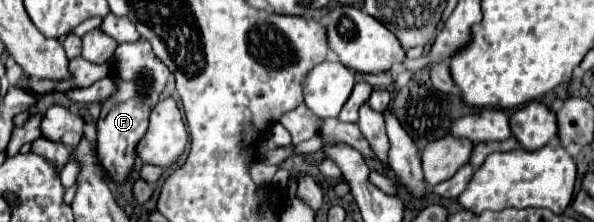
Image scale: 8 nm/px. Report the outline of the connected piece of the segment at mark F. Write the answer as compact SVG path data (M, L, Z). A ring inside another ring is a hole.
M140 39L130 45L118 45L114 53L114 69L116 69L114 79L118 81L118 91L112 95L112 99L102 103L102 113L98 119L96 153L108 177L114 183L124 185L132 173L136 161L136 145L140 137L144 137L146 133L152 105L160 99L160 93L166 87L170 71L154 55L152 45L146 39Z

